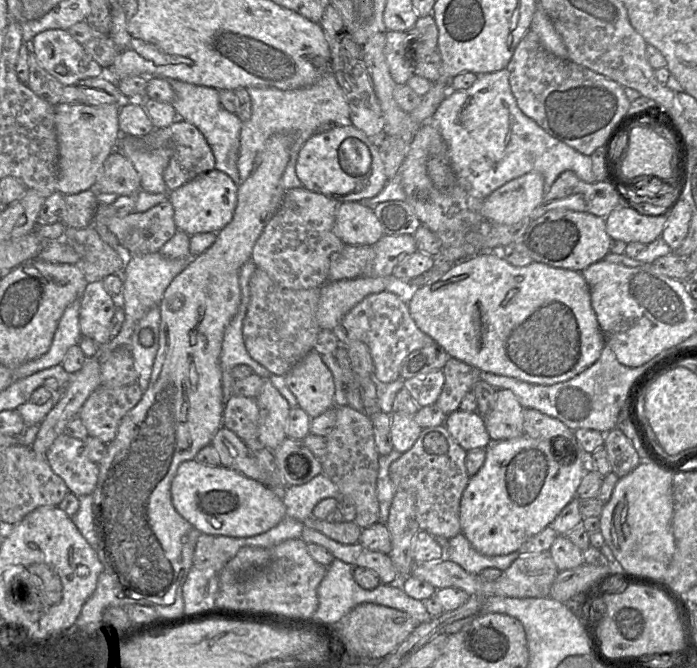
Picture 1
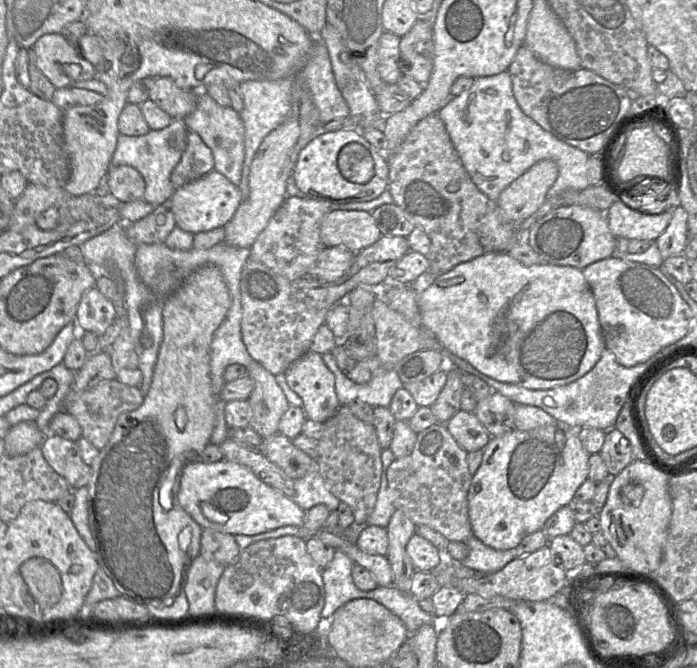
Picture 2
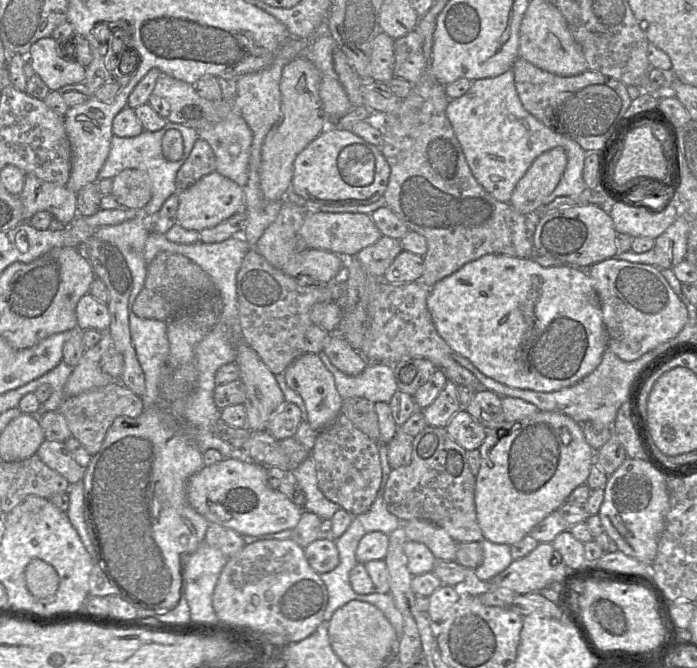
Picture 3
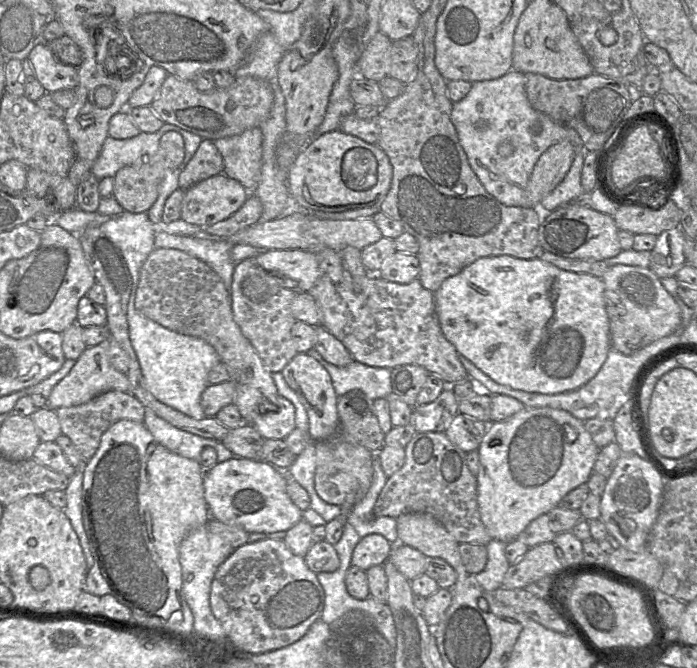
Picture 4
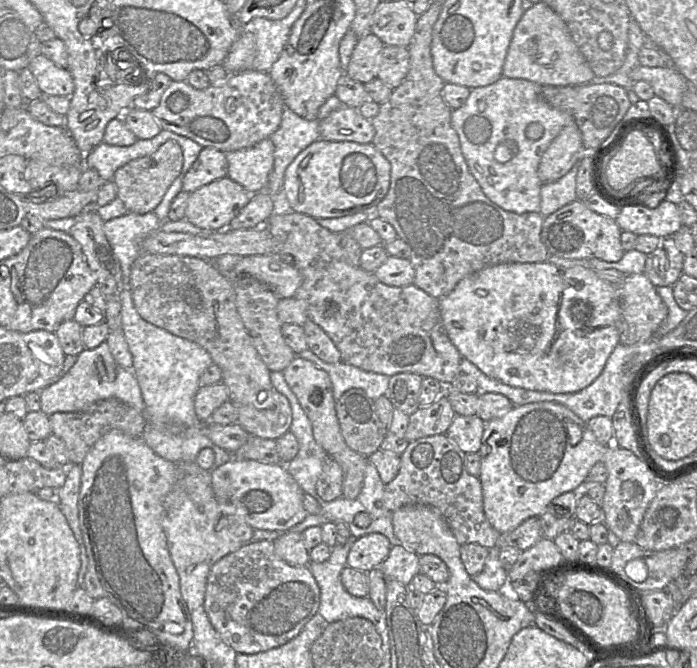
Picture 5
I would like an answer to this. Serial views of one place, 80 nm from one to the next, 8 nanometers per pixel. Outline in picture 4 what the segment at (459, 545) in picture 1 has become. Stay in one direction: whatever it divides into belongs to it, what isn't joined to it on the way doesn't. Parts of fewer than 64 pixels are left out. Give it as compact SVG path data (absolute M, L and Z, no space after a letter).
M492 539L487 545L487 563L485 568L475 575L476 580L487 592L493 592L502 585L510 564L505 555L506 542Z

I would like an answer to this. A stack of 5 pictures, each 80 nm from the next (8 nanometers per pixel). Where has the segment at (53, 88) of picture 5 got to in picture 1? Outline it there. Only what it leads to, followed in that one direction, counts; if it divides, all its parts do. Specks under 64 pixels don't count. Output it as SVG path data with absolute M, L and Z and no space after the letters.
M49 29L38 33L30 43L38 63L64 86L78 81L104 77L106 69L94 61L77 42L63 29Z

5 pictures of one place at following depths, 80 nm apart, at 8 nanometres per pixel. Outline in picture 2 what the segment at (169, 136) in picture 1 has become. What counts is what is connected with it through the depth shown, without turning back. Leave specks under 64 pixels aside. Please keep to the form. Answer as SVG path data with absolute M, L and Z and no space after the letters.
M193 131L187 133L186 148L179 163L171 172L170 181L175 190L214 170L211 149Z

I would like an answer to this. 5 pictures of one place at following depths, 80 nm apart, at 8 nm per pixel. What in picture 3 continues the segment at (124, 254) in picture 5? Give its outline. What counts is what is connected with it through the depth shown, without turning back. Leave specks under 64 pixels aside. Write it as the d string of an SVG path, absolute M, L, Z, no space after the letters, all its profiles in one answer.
M140 215L119 224L100 227L93 234L95 238L118 246L125 253L128 269L132 276L128 306L130 303L134 303L146 279L147 264L144 258L144 247L150 233L147 220L147 217Z

